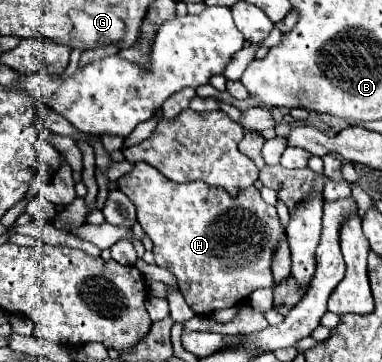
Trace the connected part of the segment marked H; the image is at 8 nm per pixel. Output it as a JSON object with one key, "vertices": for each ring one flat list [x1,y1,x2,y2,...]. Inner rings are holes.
{"vertices":[[138,162,130,174,118,180,118,188,134,202,138,222,154,244,156,264,176,276,178,288,196,314,212,314,220,308,232,308,246,300,254,290,274,286,270,266,280,240,286,236,286,230,278,220,276,208,266,204,260,196,260,190,254,186,248,186,236,196,230,196,228,190,208,186,204,182,176,184,150,164]]}

